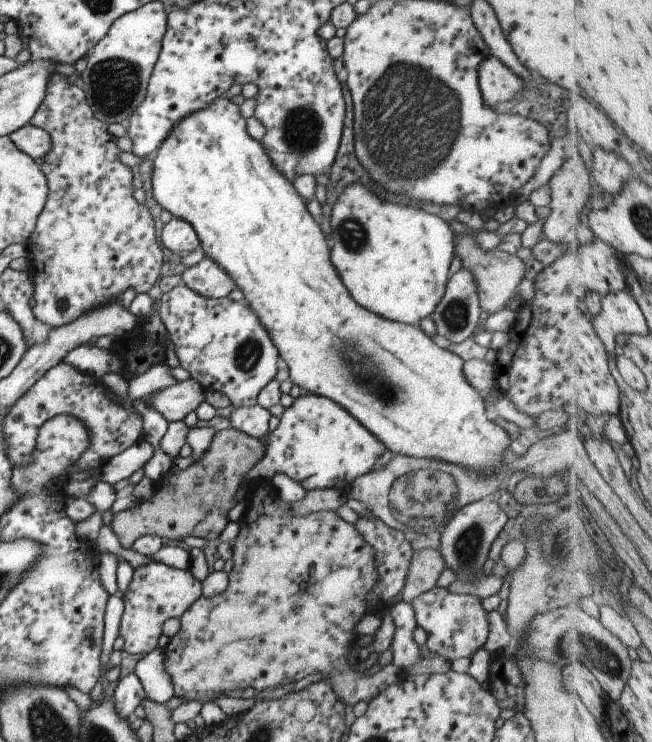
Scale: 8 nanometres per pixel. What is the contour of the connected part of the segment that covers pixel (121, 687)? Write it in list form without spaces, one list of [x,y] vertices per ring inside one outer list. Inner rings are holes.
[[[134,672],[118,680],[113,696],[114,706],[116,706],[118,714],[124,720],[129,721],[135,717],[133,713],[136,707],[142,704],[142,701],[147,697],[138,676]]]

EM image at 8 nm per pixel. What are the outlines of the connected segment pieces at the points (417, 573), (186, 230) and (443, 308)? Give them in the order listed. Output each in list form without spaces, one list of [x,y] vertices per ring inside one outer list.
[[[423,548],[412,552],[410,568],[404,580],[402,600],[411,603],[414,598],[428,592],[436,586],[436,581],[446,568],[444,558],[439,551],[432,548]]]
[[[173,217],[162,230],[162,244],[174,254],[190,254],[200,247],[200,239],[187,220]]]
[[[461,268],[448,280],[444,296],[440,299],[436,310],[430,314],[436,327],[434,334],[438,342],[444,346],[463,342],[476,330],[480,314],[482,314],[482,307],[478,300],[474,274],[468,268]]]

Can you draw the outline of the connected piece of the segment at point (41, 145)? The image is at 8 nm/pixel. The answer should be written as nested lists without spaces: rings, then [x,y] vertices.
[[[32,124],[22,126],[22,128],[9,134],[9,137],[20,152],[25,152],[34,160],[44,158],[50,152],[50,148],[52,148],[50,134]]]

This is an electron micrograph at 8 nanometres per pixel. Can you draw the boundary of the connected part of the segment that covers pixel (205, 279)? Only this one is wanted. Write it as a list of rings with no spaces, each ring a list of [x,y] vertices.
[[[208,256],[192,268],[186,269],[182,273],[181,282],[200,296],[213,299],[227,297],[232,290],[236,289],[234,278],[226,274],[226,271]]]

